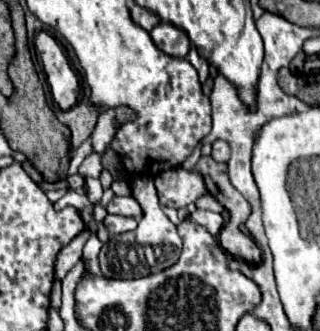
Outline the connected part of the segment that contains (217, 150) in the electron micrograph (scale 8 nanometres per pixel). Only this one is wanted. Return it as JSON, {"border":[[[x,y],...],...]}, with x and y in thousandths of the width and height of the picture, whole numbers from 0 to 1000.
{"border":[[[675,426],[663,438],[663,474],[681,486],[681,492],[706,492],[719,480],[719,444],[706,426]]]}

